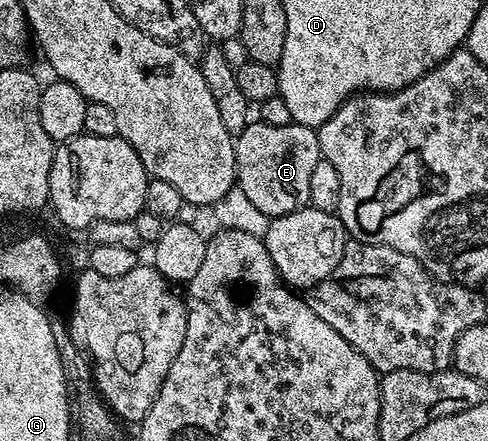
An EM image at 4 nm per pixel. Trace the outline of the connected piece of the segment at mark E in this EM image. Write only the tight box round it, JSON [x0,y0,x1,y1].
[235,119,321,218]

